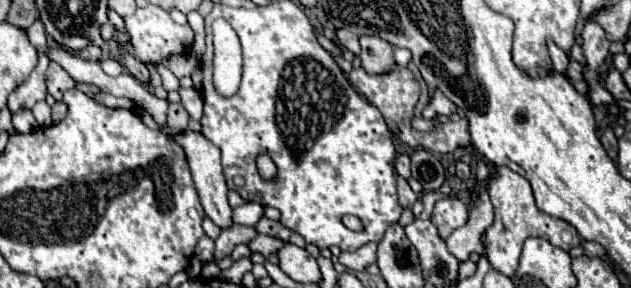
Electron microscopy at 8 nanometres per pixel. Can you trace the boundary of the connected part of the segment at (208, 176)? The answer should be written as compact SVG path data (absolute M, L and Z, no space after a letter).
M190 129L186 131L180 131L180 133L174 133L170 135L176 143L180 143L180 147L184 149L186 153L186 159L188 159L188 165L190 165L190 171L192 171L192 181L194 181L194 187L200 195L200 201L202 201L202 207L206 211L206 215L218 225L218 227L230 227L232 225L232 209L228 205L228 187L226 187L226 181L224 181L224 175L222 175L222 165L220 165L220 149L210 143L202 133L194 133Z

